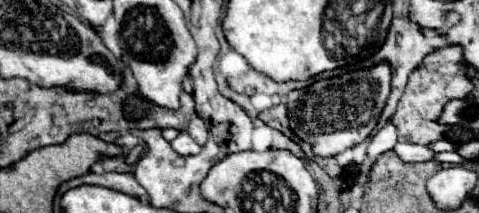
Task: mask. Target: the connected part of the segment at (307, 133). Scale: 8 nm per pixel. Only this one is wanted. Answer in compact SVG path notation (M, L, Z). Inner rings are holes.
M386 63L316 81L312 87L288 93L288 121L294 135L312 145L314 155L332 157L362 143L376 127L390 95L390 67Z

